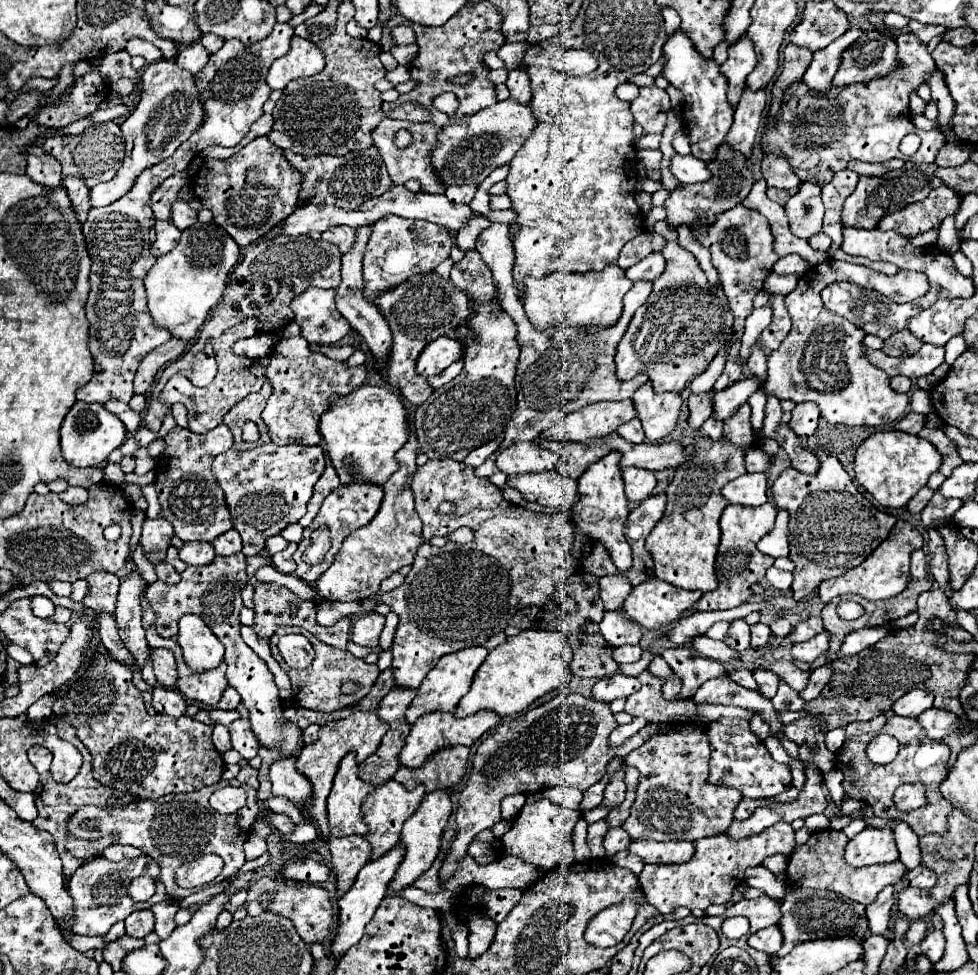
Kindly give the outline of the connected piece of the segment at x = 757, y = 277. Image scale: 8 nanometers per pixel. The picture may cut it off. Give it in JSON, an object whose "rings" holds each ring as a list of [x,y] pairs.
{"rings":[[[736,204],[734,208],[720,214],[720,218],[716,218],[716,222],[712,226],[696,228],[696,230],[692,230],[692,234],[696,236],[696,240],[702,246],[710,248],[710,252],[712,252],[712,262],[718,268],[724,294],[732,308],[734,330],[736,330],[736,334],[740,334],[744,330],[744,320],[754,310],[752,298],[756,296],[756,292],[762,290],[764,278],[770,274],[774,262],[778,260],[778,256],[772,250],[774,238],[770,234],[768,220],[760,212],[748,210],[746,206]]]}

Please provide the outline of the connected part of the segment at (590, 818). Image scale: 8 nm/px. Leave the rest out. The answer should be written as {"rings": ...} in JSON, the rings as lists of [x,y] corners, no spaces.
{"rings":[[[598,806],[598,808],[590,810],[590,812],[582,812],[582,818],[584,818],[588,824],[592,824],[592,822],[598,822],[598,820],[606,818],[606,816],[608,816],[608,812],[610,812],[610,808],[608,808],[608,806]]]}

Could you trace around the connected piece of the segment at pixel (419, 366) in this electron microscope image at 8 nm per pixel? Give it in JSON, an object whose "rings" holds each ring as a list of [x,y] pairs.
{"rings":[[[438,338],[430,342],[416,362],[416,372],[424,378],[440,374],[452,362],[464,358],[464,346],[454,338]]]}

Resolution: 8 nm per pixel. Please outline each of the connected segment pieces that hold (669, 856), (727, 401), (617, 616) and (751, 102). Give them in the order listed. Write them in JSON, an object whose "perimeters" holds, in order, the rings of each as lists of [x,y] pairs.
{"perimeters":[[[[632,840],[628,850],[632,854],[638,854],[646,864],[682,864],[694,856],[692,842]]],[[[750,376],[750,378],[744,378],[740,382],[734,382],[732,386],[728,386],[726,390],[722,392],[716,392],[714,396],[714,416],[718,420],[726,420],[730,418],[732,414],[736,414],[736,410],[748,402],[748,398],[758,390],[762,388],[764,380],[762,378],[756,378],[756,376]]],[[[604,612],[604,618],[600,622],[600,632],[604,640],[614,648],[626,644],[638,644],[642,636],[640,626],[620,612]]],[[[744,88],[740,96],[740,104],[734,112],[734,124],[730,132],[726,134],[726,144],[732,146],[732,150],[744,154],[746,158],[752,156],[752,146],[762,122],[762,114],[766,108],[766,94],[764,90],[752,92]]]]}

